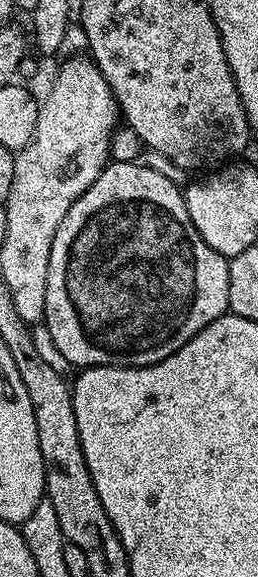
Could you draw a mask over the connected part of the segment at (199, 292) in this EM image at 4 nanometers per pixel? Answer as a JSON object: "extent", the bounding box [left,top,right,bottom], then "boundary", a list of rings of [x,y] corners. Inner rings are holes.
{"extent":[44,162,230,368],"boundary":[[[107,162],[106,168],[88,185],[88,189],[64,213],[64,221],[60,221],[60,229],[56,229],[56,237],[52,241],[52,257],[48,261],[48,293],[46,294],[46,313],[44,325],[52,333],[52,341],[56,341],[56,349],[68,357],[75,368],[88,367],[147,367],[153,363],[164,361],[176,349],[180,349],[196,333],[200,333],[212,321],[216,321],[230,309],[228,301],[228,273],[230,264],[227,256],[216,253],[200,237],[200,233],[192,225],[186,212],[186,196],[180,187],[166,177],[156,173],[153,166],[142,167],[141,162],[115,163]]]}

